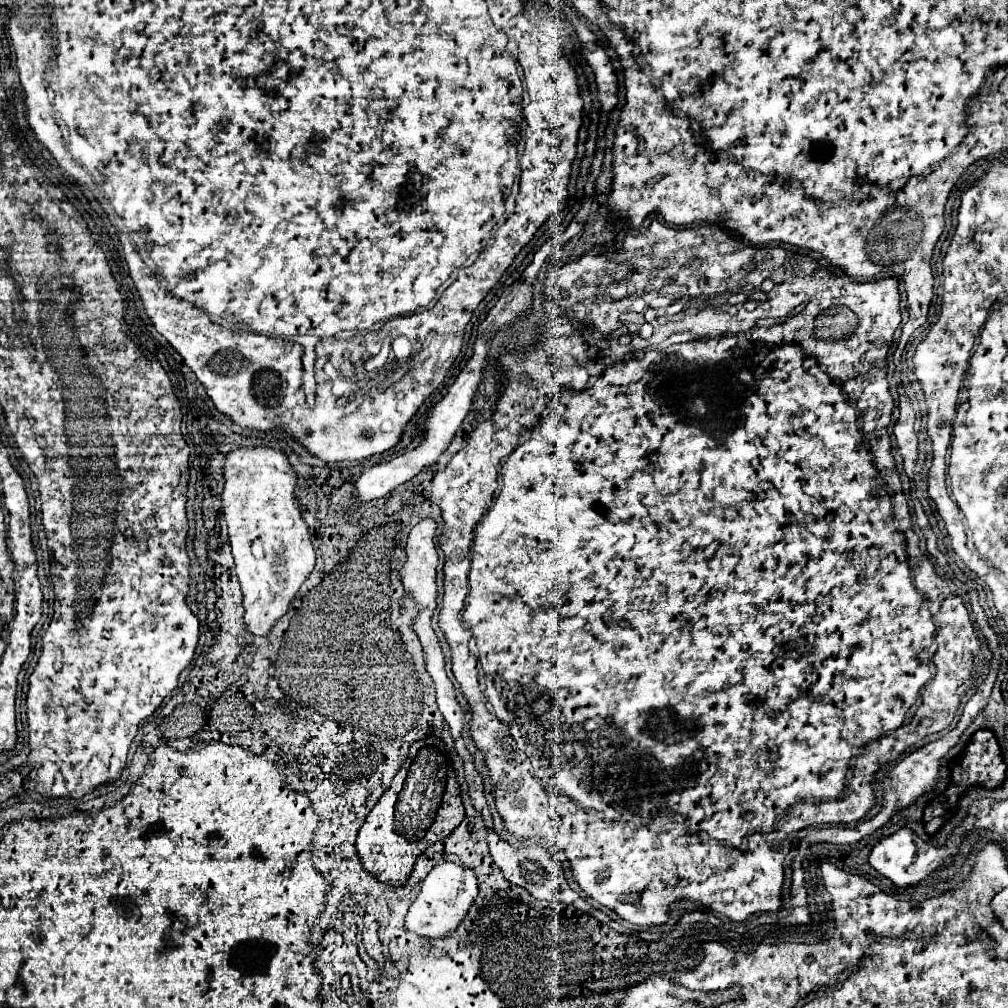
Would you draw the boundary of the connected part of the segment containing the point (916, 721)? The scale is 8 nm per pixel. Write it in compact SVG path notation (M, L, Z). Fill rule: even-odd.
M652 221L652 225L650 225L650 227L648 227L648 229L646 229L646 231L642 231L642 233L638 233L638 234L632 234L632 235L631 235L631 233L627 233L627 234L626 234L626 235L625 235L625 238L624 238L624 241L623 241L623 245L620 245L620 249L618 249L618 250L617 250L617 251L615 251L615 253L614 253L614 257L604 257L604 255L605 255L605 254L604 254L604 252L608 252L608 250L606 250L606 249L603 249L603 248L602 248L602 247L594 247L594 248L593 248L593 249L592 249L592 250L591 250L591 251L589 251L589 252L587 252L587 253L586 253L586 254L584 254L584 255L583 255L583 256L582 256L582 257L581 257L581 258L579 258L579 259L578 259L578 261L574 261L574 263L568 263L568 264L566 264L566 265L564 265L564 266L563 266L563 267L561 267L561 268L560 268L560 269L558 269L558 271L554 271L554 273L552 273L552 275L550 275L550 277L548 277L548 281L546 281L546 285L544 285L544 303L542 303L542 305L544 305L544 311L546 311L546 313L548 313L548 321L546 321L546 325L544 325L544 341L542 341L542 343L540 343L540 345L538 345L538 347L536 347L536 351L534 351L534 353L530 353L530 355L528 355L528 357L524 357L524 359L514 359L514 355L508 355L508 353L504 353L504 357L502 357L502 365L504 365L504 367L506 367L506 383L504 383L504 391L502 391L502 395L500 395L500 401L498 401L498 409L496 409L496 413L494 413L494 415L492 415L492 419L488 419L488 421L484 421L484 423L480 423L480 425L478 425L478 427L476 427L476 429L474 429L474 431L472 431L472 435L470 435L470 437L468 437L468 443L466 443L466 445L464 445L464 449L462 449L462 451L458 451L458 453L456 453L456 455L454 455L454 457L452 457L452 461L450 461L450 463L448 463L448 465L446 465L446 469L442 469L442 471L438 471L438 473L434 473L434 477L432 477L432 487L430 487L430 499L432 499L432 501L434 501L434 503L436 503L436 505L438 505L438 507L440 507L440 509L442 509L442 519L444 519L444 527L442 527L442 533L440 533L440 539L438 539L438 545L440 545L440 549L442 549L442 551L444 551L444 555L446 555L446 563L444 563L444 605L442 605L442 611L440 611L440 629L442 629L442 631L444 631L444 635L446 635L446 639L448 639L448 643L450 643L450 649L452 649L452 673L454 673L454 677L456 677L456 681L458 681L458 683L460 683L460 689L462 689L462 695L464 695L464 697L466 697L466 701L468 701L468 705L470 705L470 709L472 709L472 721L470 721L470 737L472 737L472 741L474 741L474 743L476 743L476 747L478 747L478 749L480 749L480 751L482 751L482 755L484 755L484 763L486 763L486 767L488 767L488 771L490 771L490 781L492 781L492 791L490 791L490 793L492 793L492 797L494 797L494 803L496 803L496 811L498 811L498 813L500 813L500 817L502 817L502 821L504 821L504 827L506 827L506 831L510 831L510 833L512 833L512 835L514 835L514 837L516 837L516 839L518 839L518 841L526 841L526 839L528 839L528 840L538 840L538 845L536 845L536 844L533 844L533 845L534 845L534 846L540 846L540 847L543 847L543 848L545 848L545 849L546 849L546 851L548 851L548 850L547 850L547 848L546 848L546 845L550 845L550 849L552 849L552 851L555 851L555 852L554 852L554 853L553 853L553 854L551 854L551 853L550 853L550 855L552 855L552 857L554 857L554 859L556 859L556 861L558 861L558 862L559 862L559 863L561 863L561 865L562 865L562 867L563 867L563 868L564 868L564 869L562 869L562 871L564 871L564 875L566 875L566 879L567 879L567 881L568 881L568 884L569 884L569 886L570 886L570 888L571 888L571 889L572 889L572 890L574 890L574 891L576 891L576 892L577 892L577 886L578 886L578 885L580 885L580 889L582 889L582 891L584 891L584 893L586 893L586 895L588 895L588 897L592 897L592 899L596 899L596 901L598 901L598 903L600 903L600 905L604 905L604 907L603 907L603 906L602 906L602 909L599 909L599 910L601 910L601 911L603 911L603 912L604 912L604 913L605 913L605 914L606 914L606 915L608 915L608 916L609 916L609 917L610 917L610 918L611 918L611 919L612 919L612 920L615 920L615 921L617 921L617 922L619 922L619 923L621 923L621 919L624 919L624 921L628 921L628 923L632 923L632 925L638 925L638 927L650 927L650 928L644 928L644 930L649 930L649 929L650 929L650 930L649 930L649 931L652 931L652 932L662 932L662 933L668 933L668 932L670 932L670 931L671 931L671 930L673 930L673 929L674 929L674 925L675 925L675 924L676 924L676 923L677 923L677 921L678 921L678 920L679 920L679 919L680 919L680 917L681 917L681 915L682 915L682 914L683 914L683 913L685 913L685 912L689 912L689 911L692 911L692 910L694 910L694 909L696 909L696 908L698 908L698 907L697 907L697 906L696 906L696 905L702 905L702 907L708 907L708 909L712 909L712 911L718 911L718 913L722 913L722 915L726 915L726 917L728 917L728 919L732 919L732 921L738 921L738 923L740 923L740 921L746 921L746 919L748 919L748 917L750 917L750 915L754 915L754 913L764 913L764 911L780 911L780 909L782 909L782 885L784 885L784 867L782 867L782 863L784 863L784 857L786 857L786 855L788 855L788 851L790 851L790 847L792 847L792 841L794 841L794 835L796 835L796 831L800 831L800 829L804 829L804 827L810 827L810 825L822 825L822 823L844 823L844 825L848 825L848 823L856 823L856 821L862 821L862 819L863 819L863 820L868 820L868 819L870 819L870 818L872 818L872 817L873 817L873 816L875 816L875 815L876 815L876 814L877 814L877 813L878 813L878 812L879 812L879 811L880 811L880 809L881 809L881 807L882 807L882 802L883 802L883 787L882 787L882 785L881 785L881 781L882 781L882 780L883 780L883 778L884 778L884 777L885 777L885 775L886 775L886 772L887 772L887 771L888 771L888 769L884 769L884 768L881 768L881 769L880 769L880 767L882 767L882 765L888 765L888 763L890 763L890 761L894 761L894 759L897 759L897 761L899 761L899 760L902 760L902 759L903 759L903 758L904 758L904 757L902 757L902 756L903 756L903 755L908 755L908 754L909 754L909 753L911 753L911 752L912 752L912 750L913 750L913 749L912 749L912 748L910 748L910 747L912 747L912 745L914 745L914 743L916 743L916 741L920 741L920 739L924 739L924 737L926 737L926 735L930 735L930 733L938 733L938 731L942 731L942 729L945 729L945 730L946 730L946 732L945 732L945 733L947 733L947 732L948 732L948 731L950 731L950 730L952 730L952 729L953 729L953 728L954 728L954 727L955 727L955 726L956 726L956 725L957 725L957 723L958 723L958 722L959 722L959 720L960 720L960 718L961 718L961 715L962 715L962 711L963 711L963 708L964 708L964 705L965 705L965 703L966 703L966 702L967 702L967 700L968 700L968 699L970 699L970 697L971 697L971 696L972 696L972 695L973 695L973 693L974 693L974 692L975 692L975 691L974 691L974 690L973 690L973 689L971 689L971 688L973 688L973 683L974 683L974 681L975 681L975 679L976 679L976 681L975 681L975 683L982 683L982 682L983 682L983 681L984 681L984 679L985 679L985 678L986 678L986 675L987 675L987 673L984 673L984 674L982 674L982 672L983 672L983 669L984 669L984 663L985 663L985 661L984 661L984 657L983 657L983 656L982 656L982 654L981 654L981 649L982 649L982 646L983 646L983 645L984 645L984 644L987 644L987 645L988 645L988 641L986 641L986 640L985 640L985 639L984 639L984 637L983 637L983 635L982 635L982 633L981 633L981 631L980 631L980 629L979 629L979 628L980 628L980 626L978 626L978 625L977 625L977 623L976 623L976 617L975 617L975 620L971 620L971 618L970 618L970 615L968 615L968 611L966 611L966 607L964 607L964 601L962 601L962 597L960 597L960 595L953 595L953 594L952 594L952 593L949 593L949 592L948 592L948 589L947 589L947 590L946 590L946 589L943 589L943 588L944 588L944 584L946 584L946 582L943 582L943 580L940 580L940 579L939 579L939 580L937 580L937 579L938 579L938 578L939 578L939 577L937 577L937 578L935 578L935 580L934 580L934 581L932 581L932 579L930 579L930 577L927 577L927 575L925 575L925 574L927 574L927 572L914 572L914 571L915 571L915 570L917 570L917 569L918 569L918 568L919 568L919 567L920 567L920 566L921 566L921 565L922 565L922 563L923 563L923 562L931 562L931 561L930 561L930 560L929 560L929 558L928 558L928 557L927 557L927 556L926 556L926 555L925 555L925 554L924 554L924 553L923 553L923 556L921 556L921 557L909 557L909 556L908 556L908 554L907 554L907 551L906 551L906 548L909 548L909 540L908 540L908 542L907 542L907 540L906 540L906 539L905 539L905 537L911 537L911 535L916 535L916 533L915 533L915 532L914 532L914 530L913 530L913 527L912 527L912 524L911 524L911 514L910 514L910 517L905 517L905 518L903 518L903 517L902 517L902 509L903 509L903 508L902 508L902 507L895 507L895 506L894 506L894 504L893 504L893 503L892 503L892 502L893 502L893 496L894 496L894 495L895 495L895 494L901 494L901 495L902 495L902 494L903 494L903 492L902 492L902 485L901 485L901 481L900 481L900 479L899 479L899 476L898 476L898 477L896 477L896 479L898 479L898 481L896 481L896 483L894 483L894 485L888 485L888 483L886 483L886 481L882 481L882 479L880 479L880 475L878 475L878 471L876 471L876 467L874 467L874 455L872 455L872 451L870 451L870 449L868 449L868 447L866 447L866 439L864 439L864 435L866 435L866 437L868 437L868 441L870 441L870 445L880 445L880 439L890 439L890 435L888 435L888 429L886 429L886 427L888 427L888 425L890 425L890 421L892 421L892 411L894 411L894 408L895 408L895 401L894 401L894 399L893 399L893 398L892 398L892 395L890 395L890 391L889 391L889 385L888 385L888 381L886 381L886 355L888 355L888 351L889 351L889 349L890 349L890 345L892 345L892 337L894 337L894 331L896 331L896 327L898 327L898 325L900 325L900 321L902 321L902 315L900 315L900 291L898 291L898 279L894 279L894 277L878 277L878 279L852 279L852 277L848 277L848 275L844 275L844 273L838 273L838 271L828 271L828 269L825 269L825 268L822 268L822 267L820 267L820 265L818 265L818 263L816 263L816 261L814 261L814 260L813 260L813 259L811 259L811 258L810 258L810 257L809 257L809 256L807 256L807 255L804 255L804 258L803 258L803 262L802 262L802 272L804 272L804 279L798 279L798 277L796 277L796 279L790 279L790 277L788 277L788 279L776 279L776 273L774 273L774 277L771 277L771 279L772 279L772 281L773 281L773 282L774 282L774 283L775 283L775 285L774 285L774 287L773 287L773 289L772 289L772 291L771 291L771 292L770 292L770 293L769 293L769 294L768 294L768 297L769 297L769 299L768 299L768 301L769 301L769 302L770 302L770 305L771 305L771 308L770 308L770 310L769 310L769 311L765 311L765 312L763 312L763 314L762 314L762 317L761 317L761 318L760 318L760 316L761 316L761 313L762 313L762 312L758 312L758 314L757 314L757 315L756 315L756 316L755 316L755 317L756 317L756 318L759 318L759 319L758 319L758 320L757 320L757 322L756 322L756 325L757 325L757 326L760 326L760 327L766 327L766 328L767 328L767 331L748 331L748 334L746 334L746 336L747 336L747 337L748 337L748 336L750 336L750 335L752 335L752 339L756 339L756 341L750 341L750 339L746 339L746 337L744 337L744 339L740 339L740 337L736 337L736 335L732 335L732 337L720 337L720 339L704 339L704 337L700 337L700 339L692 339L692 341L686 341L686 343L676 343L676 345L672 345L672 347L668 347L668 349L664 349L664 351L646 351L646 353L644 353L644 357L642 357L642 359L630 359L630 361L624 361L624 363L618 363L618 361L622 361L622 359L624 359L624 357L626 357L626 355L628 355L628 353L634 353L634 351L638 351L638 347L634 347L634 337L632 337L632 333L630 333L630 327L628 327L628 329L627 329L627 326L628 326L628 323L629 323L629 322L628 322L628 318L629 318L629 319L630 319L630 313L631 313L631 311L626 311L626 312L624 312L624 311L623 311L623 305L628 305L628 304L639 304L639 298L640 298L640 297L642 297L642 295L643 295L643 297L645 297L645 296L646 296L646 297L648 297L648 296L649 296L649 295L662 295L662 293L666 293L666 295L672 295L672 299L682 299L682 297L686 297L686 295L694 295L694 297L702 297L702 295L708 295L708 297L714 297L714 295L722 295L722 293L728 293L728 291L730 291L730 293L732 293L732 291L744 291L744 287L746 287L746 285L748 285L748 279L746 279L746 277L748 277L748 275L750 275L750 273L752 273L752 271L756 271L756 269L762 269L762 253L764 253L764 251L762 251L762 249L758 249L758 247L754 247L754 245L750 245L750 243L746 243L746 241L736 241L736 239L734 239L734 237L732 237L732 235L728 235L728 233L724 233L724 229L720 229L720 231L722 231L722 233L716 233L716 235L718 235L718 237L720 237L720 245L714 245L714 241L710 241L710 237L714 237L714 229L700 229L700 227L670 227L670 225L666 225L666 223L660 223L660 221ZM841 304L842 304L842 305L844 305L844 307L848 307L848 309L850 309L850 311L852 311L852 313L854 313L854 315L856 315L856 319L858 319L858 329L854 329L854 331L852 331L852 329L850 329L850 327L848 327L848 325L846 325L846 323L844 323L844 315L842 315L842 313L838 313L838 311L836 311L836 309L828 309L828 307L832 307L832 305L836 305L836 307L838 307L838 305L841 305ZM587 316L594 316L594 317L595 317L595 318L594 318L594 320L592 320L592 324L593 324L593 325L588 325L588 323L586 323L586 319L588 319L588 317L587 317ZM818 363L820 363L820 365L822 365L822 369L824 369L824 371L826 371L826 373L828 373L828 375L830 375L830 377L832 377L832 379L834 379L834 381L836 381L836 383L838 383L838 385L842 385L842 389L844 389L844 391L846 391L846 393L848 393L848 397L850 397L850 401L852 401L852 403L854 403L854 405L856 405L856 407L858 407L858 409L860 409L860 417L862 417L862 431L864 431L864 435L862 435L862 431L860 431L860 427L858 427L858 417L856 417L856 411L854 411L854 407L852 407L852 405L850 405L850 403L848 403L848 397L846 397L846 395L844 395L844 391L842 391L842 389L840 389L840 387L838 387L838 385L836 385L836 383L834 383L834 381L832 381L832 379L830 379L830 377L828 377L828 375L826 375L826 373L824 373L824 371L822 371L822 369L820 369L820 365L818 365ZM592 375L594 375L594 377L598 377L598 375L600 375L600 377L598 377L598 381L596 381L596 383L594 383L594 385L592 385L592 387L588 387L588 389L584 389L584 387L586 387L586 385L588 385L588 381L590 381L590 377L592 377ZM512 421L514 421L514 423L518 423L518 425L520 425L520 427L522 427L522 433L520 433L520 434L519 434L519 435L518 435L518 441L512 441ZM940 594L944 594L944 595L946 595L946 597L944 597L944 599L938 599L938 601L934 601L934 600L935 600L935 599L936 599L936 597L938 597L938 596L939 596L939 595L940 595ZM510 738L512 738L512 739L513 739L513 740L514 740L514 741L516 741L516 747L518 747L518 749L520 749L520 751L522 751L522 753L524 753L524 755L526 755L526 757L528 757L528 761L530 761L530 763L532 763L532 773L534 773L534 775L536 775L536 777L534 777L534 789L542 789L542 793L544 793L544 805L542 805L542 813L546 813L546 819L550 819L550 821L556 821L556 825L558 825L558 833L560 833L560 835L562 835L562 837L560 837L560 835L550 835L550 833L548 833L548 829L546 829L546 833L544 833L544 831L534 831L534 829L528 829L528 827L526 827L526 783L528 783L528 781L526 781L526 777L524 777L524 773L522 773L522 769L518 769L518 761L516 761L516 757L514 757L514 756L518 756L518 754L519 754L519 753L518 753L518 752L517 752L517 751L516 751L516 749L515 749L515 747L514 747L514 741L510 741ZM854 757L856 757L856 765L854 765L854 777L852 777L852 783L850 783L850 779L848 779L848 775L846 775L846 773L848 773L848 771L850 771L850 759L854 759ZM848 783L850 783L850 789L848 789L848 793L846 793L846 795L844 795L844 797L842 797L842 799L838 799L838 797L840 797L840 795L842 795L842 791L844 791L844 787L846 787L846 785L848 785ZM608 807L624 807L624 811L630 811L630 813L632 813L632 815L634 815L634 817L638 817L638 819L640 819L640 821L642 821L642 823L644 823L644 825L634 825L634 823L632 823L632 821L628 821L628 819L626 819L626 817L624 817L624 815L622 815L622 813L614 813L614 809L608 809ZM786 809L788 809L788 817L784 817L784 821L782 821L782 823L784 823L784 831L772 831L772 833L770 833L770 835L758 835L758 833L756 833L756 831L762 831L762 829L772 829L772 827L774 827L774 825L776 825L776 823L778 823L778 819L780 819L780 815L782 815L782 813L784 813L784 811L786 811ZM680 817L684 817L684 827L686 827L686 829L688 829L688 831L690 831L690 833L698 833L698 831L706 831L706 833L708 833L708 837L710 837L710 839L716 839L716 841L720 841L720 843L724 843L724 845L716 845L716 843L714 843L714 841L710 841L710 843L702 843L702 841L700 841L700 837L698 837L698 835L690 835L690 833L684 833L684 831L676 831L676 828L677 828L677 827L676 827L676 826L677 826L677 824L678 824L678 826L679 826L679 827L678 827L678 828L679 828L679 830L680 830L680 828L681 828L681 825L680 825L680 824L681 824L681 823L680 823L680 822L681 822L681 818L680 818ZM744 837L748 837L748 849L746 849L746 851L742 851L742 849L738 849L738 847L740 847L740 845L742 845L742 839L744 839Z

